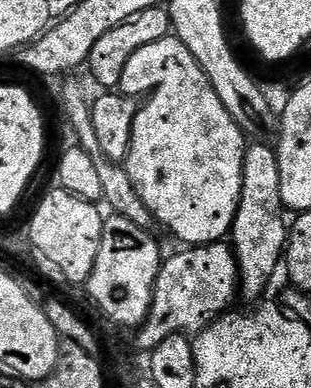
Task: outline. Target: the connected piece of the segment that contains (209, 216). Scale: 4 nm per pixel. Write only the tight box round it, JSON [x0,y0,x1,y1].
[120,36,248,247]

